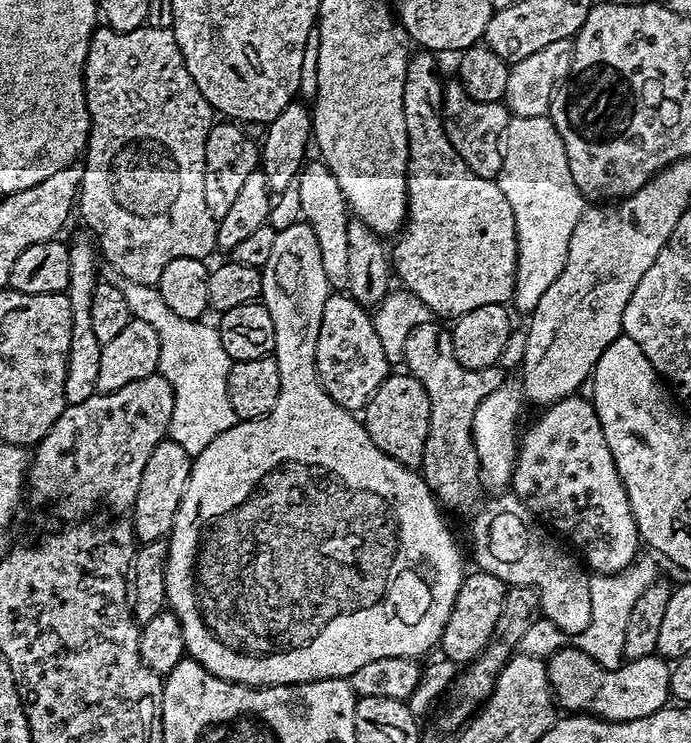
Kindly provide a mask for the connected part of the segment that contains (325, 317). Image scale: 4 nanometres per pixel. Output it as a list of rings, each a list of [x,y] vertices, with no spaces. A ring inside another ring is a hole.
[[[347,294],[329,295],[326,306],[322,306],[322,326],[318,326],[316,343],[316,376],[328,397],[347,412],[363,413],[374,390],[389,374],[384,343],[372,325],[369,309]]]

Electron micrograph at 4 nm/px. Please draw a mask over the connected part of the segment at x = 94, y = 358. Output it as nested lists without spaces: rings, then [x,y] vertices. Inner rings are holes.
[[[91,243],[72,244],[68,249],[70,254],[70,282],[66,293],[72,311],[72,329],[70,330],[70,350],[66,362],[66,382],[64,383],[65,405],[86,402],[86,398],[97,395],[98,362],[102,362],[102,346],[92,329],[90,319],[90,301],[94,298],[94,290],[98,283],[96,277],[97,253]]]

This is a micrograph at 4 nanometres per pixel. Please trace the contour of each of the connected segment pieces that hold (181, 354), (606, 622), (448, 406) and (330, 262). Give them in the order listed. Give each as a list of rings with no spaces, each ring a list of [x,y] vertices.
[[[112,272],[110,282],[122,290],[126,306],[130,306],[133,317],[142,322],[150,322],[158,334],[160,347],[159,375],[170,382],[174,389],[174,410],[172,421],[168,423],[168,436],[186,454],[195,458],[206,446],[226,430],[238,423],[234,406],[230,406],[228,393],[228,372],[233,360],[228,357],[220,341],[220,333],[200,320],[178,318],[162,298],[159,287],[150,284],[135,284],[122,274]]]
[[[637,559],[634,570],[614,576],[593,575],[590,579],[590,626],[575,636],[574,644],[579,651],[586,653],[594,663],[605,670],[619,668],[622,663],[622,641],[626,634],[626,622],[634,602],[642,598],[642,590],[655,584],[658,579],[656,564],[652,560]]]
[[[440,322],[420,324],[414,329],[410,338],[406,338],[403,358],[407,371],[418,378],[418,382],[422,382],[430,398],[430,430],[426,438],[422,475],[432,489],[432,495],[445,509],[472,512],[480,500],[480,488],[482,489],[480,455],[472,431],[474,414],[486,397],[505,387],[506,372],[499,366],[462,366],[462,362],[458,362],[452,353],[451,331],[436,323]]]
[[[312,159],[300,169],[299,177],[294,184],[294,193],[296,192],[296,200],[300,203],[300,212],[304,215],[301,216],[303,223],[309,224],[314,230],[314,238],[318,238],[318,250],[322,250],[322,270],[326,270],[329,285],[333,289],[344,290],[348,287],[346,270],[350,245],[346,243],[346,226],[350,219],[350,209],[344,202],[344,195],[334,174],[330,174],[323,160]]]

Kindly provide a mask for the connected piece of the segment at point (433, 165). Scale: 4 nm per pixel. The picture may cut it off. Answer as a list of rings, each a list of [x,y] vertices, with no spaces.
[[[420,50],[417,53],[413,60],[411,57],[404,65],[404,89],[402,90],[402,110],[406,118],[406,134],[408,135],[408,215],[398,233],[400,241],[394,246],[391,245],[390,263],[394,269],[395,279],[399,283],[401,280],[404,283],[401,285],[407,291],[413,292],[418,298],[422,298],[422,302],[433,314],[437,317],[455,318],[470,310],[478,310],[478,306],[507,305],[513,299],[516,290],[516,223],[514,222],[514,214],[510,210],[510,202],[506,202],[499,183],[495,179],[487,180],[474,174],[474,170],[470,170],[470,166],[466,166],[466,162],[462,162],[462,158],[454,150],[454,146],[444,144],[444,139],[448,135],[446,130],[440,132],[440,128],[444,124],[436,124],[436,112],[432,112],[432,108],[444,111],[446,84],[445,81],[440,81],[440,72],[436,69],[437,57],[427,50]]]

